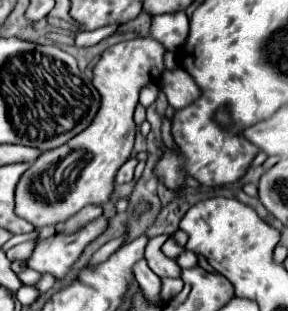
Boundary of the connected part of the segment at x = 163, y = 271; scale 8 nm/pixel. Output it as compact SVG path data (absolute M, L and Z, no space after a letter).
M158 235L151 238L148 242L144 252L148 267L150 267L160 279L164 279L164 277L180 277L182 269L180 269L180 265L176 263L176 259L166 257L166 255L162 253L162 249L160 249L166 239L168 239L168 235Z

